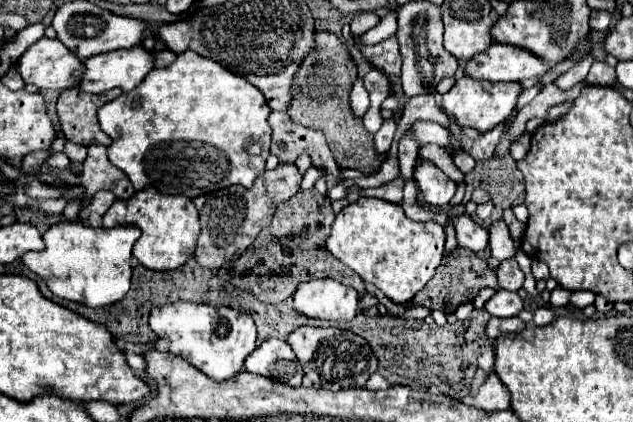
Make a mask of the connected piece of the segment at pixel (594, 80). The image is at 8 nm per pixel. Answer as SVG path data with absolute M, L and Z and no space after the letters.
M595 61L589 75L587 75L589 85L613 85L615 83L615 67L607 65L605 61Z

